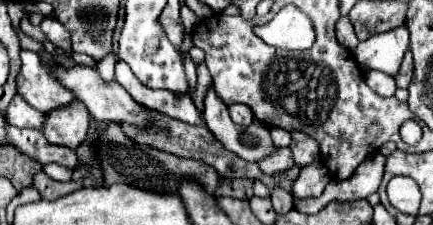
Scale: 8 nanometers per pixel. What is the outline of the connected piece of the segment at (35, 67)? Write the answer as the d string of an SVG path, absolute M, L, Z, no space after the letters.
M21 51L21 69L17 75L17 95L21 95L31 107L39 109L41 113L49 113L61 105L71 103L75 97L71 91L67 91L59 81L55 81L47 71L43 71L43 65L39 61L39 55L33 51Z

